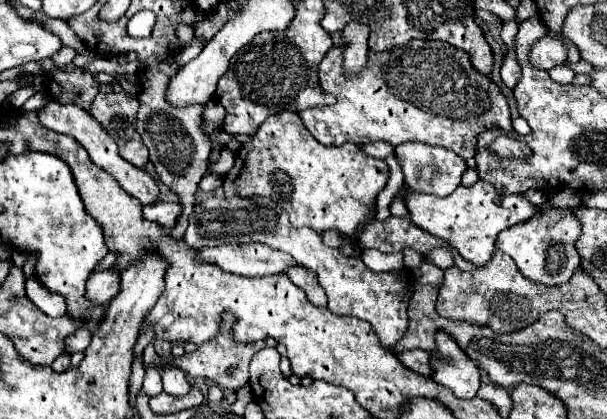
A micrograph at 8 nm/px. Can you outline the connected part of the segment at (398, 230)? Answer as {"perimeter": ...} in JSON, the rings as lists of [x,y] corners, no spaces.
{"perimeter":[[[388,217],[386,221],[368,223],[364,227],[362,235],[358,237],[358,245],[360,245],[360,249],[380,249],[382,253],[394,253],[394,251],[402,251],[402,249],[410,247],[410,249],[418,251],[420,255],[426,255],[436,247],[446,247],[446,249],[450,249],[454,263],[460,271],[476,269],[474,265],[464,261],[460,257],[460,253],[456,253],[456,249],[452,249],[448,243],[432,237],[430,233],[412,225],[408,219],[400,219],[400,217]]]}

